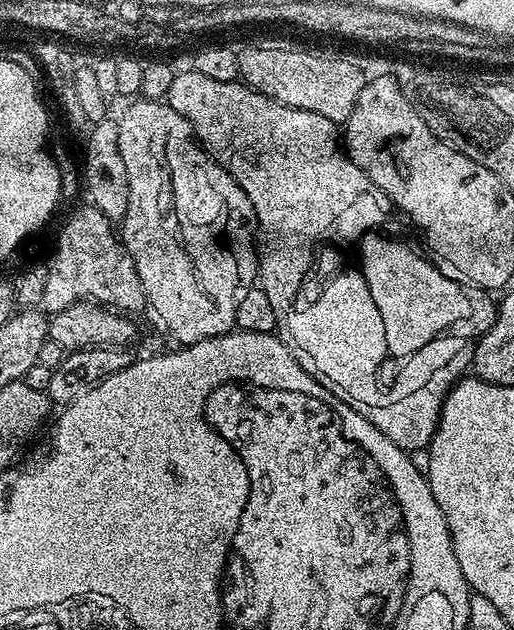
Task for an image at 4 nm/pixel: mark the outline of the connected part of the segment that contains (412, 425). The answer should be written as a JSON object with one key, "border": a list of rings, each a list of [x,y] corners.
{"border":[[[467,346],[450,359],[450,362],[435,370],[427,383],[419,387],[414,394],[402,396],[400,400],[392,400],[387,402],[388,404],[376,404],[373,408],[365,407],[364,417],[374,426],[378,426],[378,430],[382,430],[382,434],[386,434],[386,438],[390,438],[390,442],[394,442],[394,446],[398,446],[403,452],[410,453],[419,448],[427,449],[436,433],[436,424],[440,420],[444,397],[448,395],[453,384],[469,371],[471,363],[472,348]]]}

